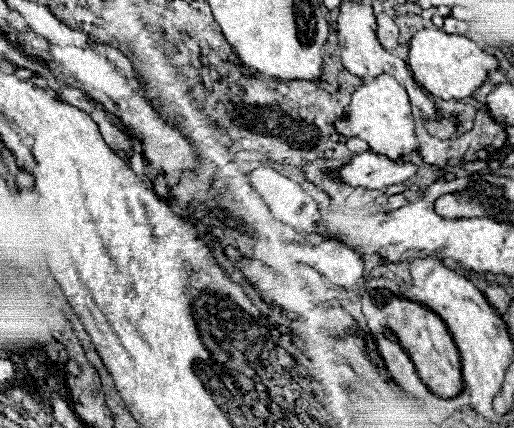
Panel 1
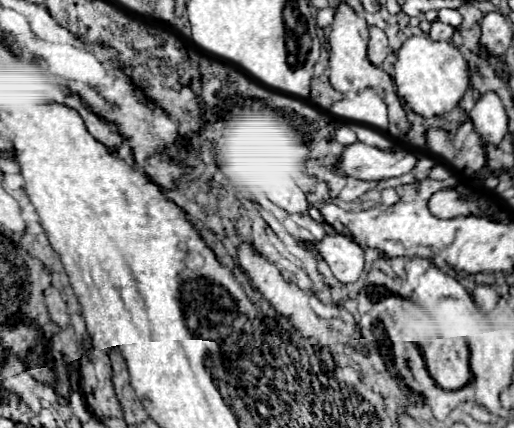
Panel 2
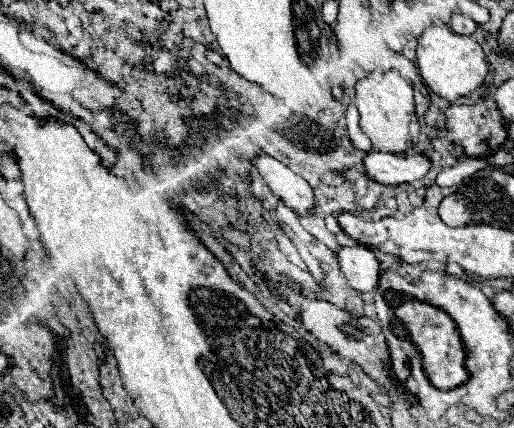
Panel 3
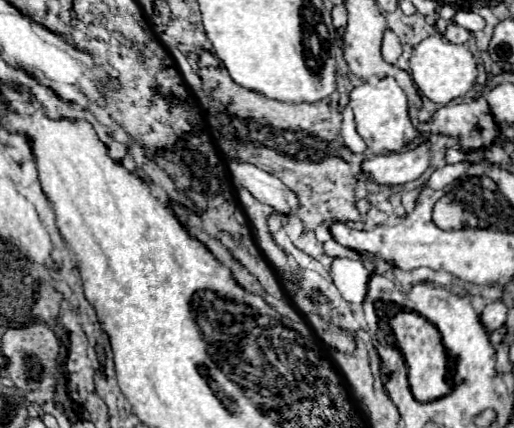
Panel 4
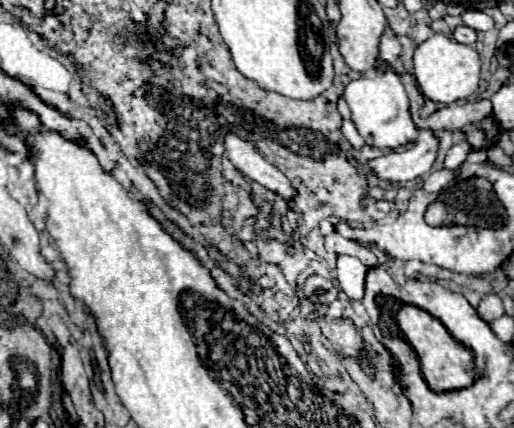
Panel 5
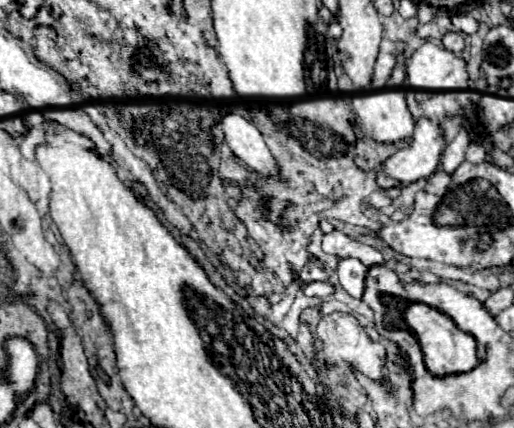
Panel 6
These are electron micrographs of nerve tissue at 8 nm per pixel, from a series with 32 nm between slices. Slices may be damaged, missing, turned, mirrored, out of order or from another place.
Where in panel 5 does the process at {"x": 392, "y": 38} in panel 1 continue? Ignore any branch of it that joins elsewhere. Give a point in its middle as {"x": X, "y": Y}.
{"x": 391, "y": 47}

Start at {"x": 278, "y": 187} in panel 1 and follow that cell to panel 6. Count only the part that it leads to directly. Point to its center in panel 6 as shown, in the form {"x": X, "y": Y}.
{"x": 248, "y": 145}

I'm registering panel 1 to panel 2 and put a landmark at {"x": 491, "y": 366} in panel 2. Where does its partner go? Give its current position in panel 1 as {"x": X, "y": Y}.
{"x": 484, "y": 376}

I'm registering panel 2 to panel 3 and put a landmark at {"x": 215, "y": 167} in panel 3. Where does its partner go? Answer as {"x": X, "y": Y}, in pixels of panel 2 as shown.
{"x": 206, "y": 167}

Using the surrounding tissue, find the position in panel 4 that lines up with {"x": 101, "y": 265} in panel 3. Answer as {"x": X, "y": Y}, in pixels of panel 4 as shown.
{"x": 110, "y": 273}

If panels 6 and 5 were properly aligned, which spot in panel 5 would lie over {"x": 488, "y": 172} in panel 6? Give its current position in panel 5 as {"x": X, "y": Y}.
{"x": 487, "y": 170}

